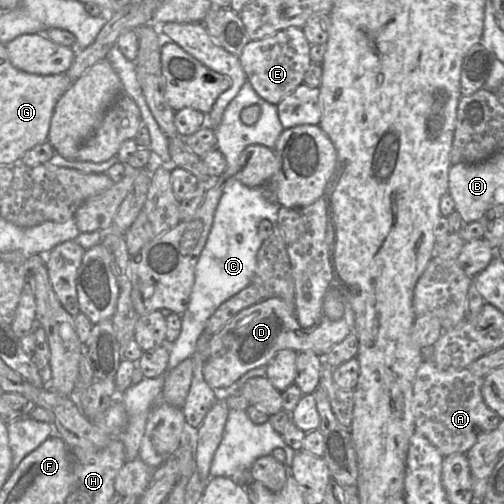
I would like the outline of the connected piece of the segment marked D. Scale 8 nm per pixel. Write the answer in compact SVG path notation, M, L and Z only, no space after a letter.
M281 298L264 299L240 311L219 332L211 336L209 352L203 368L205 381L214 390L227 389L248 371L267 366L282 350L298 353L312 351L321 358L349 333L354 331L355 315L348 301L344 303L344 314L339 320L331 320L325 314L310 328L300 326L295 303Z

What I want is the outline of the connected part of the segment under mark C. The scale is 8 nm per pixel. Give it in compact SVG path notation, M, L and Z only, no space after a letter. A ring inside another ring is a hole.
M233 177L227 179L207 242L196 265L195 282L188 308L181 315L180 335L174 343L167 344L170 353L168 370L193 356L197 341L204 333L209 318L222 303L252 283L257 254L263 243L258 234L258 225L262 220L268 219L276 226L280 207L278 203L269 202L263 196L261 188L247 187ZM237 235L242 236L242 241L237 241Z

